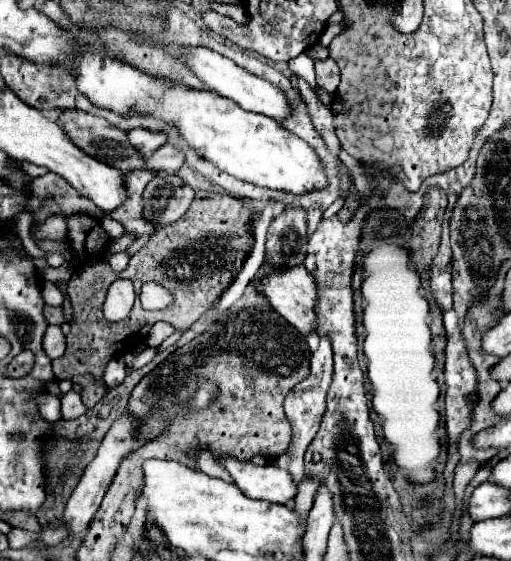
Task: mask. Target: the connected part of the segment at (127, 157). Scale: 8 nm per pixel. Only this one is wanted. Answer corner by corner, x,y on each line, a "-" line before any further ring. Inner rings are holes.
63,109
59,125
63,127
63,131
69,135
69,139
81,151
85,151
87,155
91,155
91,157
95,157
95,159
99,159
99,161
103,161
111,167
117,167
123,173
131,173
135,169
145,167
145,157
139,151
135,151
135,147
131,147
131,143
127,139
127,133
117,129
115,125
111,125
103,117
95,117
95,115
89,115
85,111
77,111
77,109

